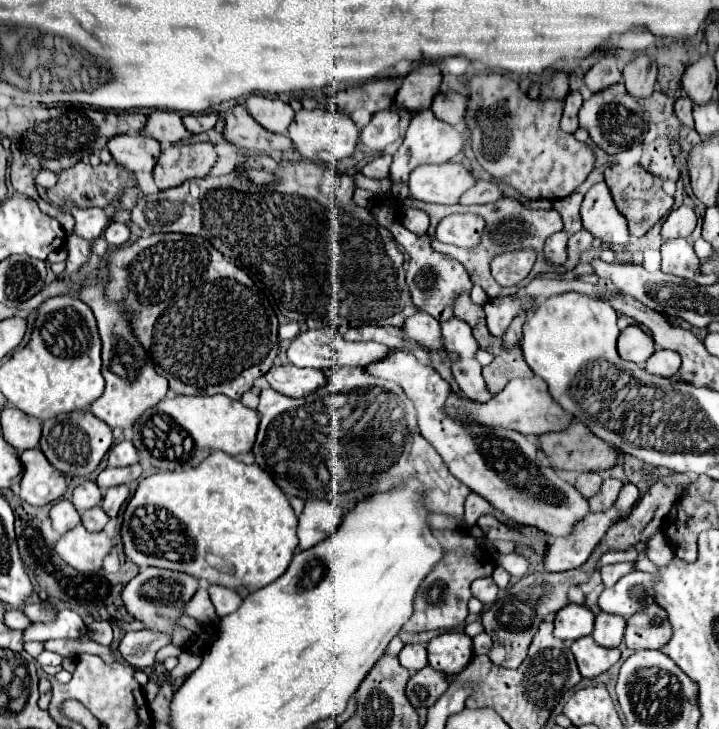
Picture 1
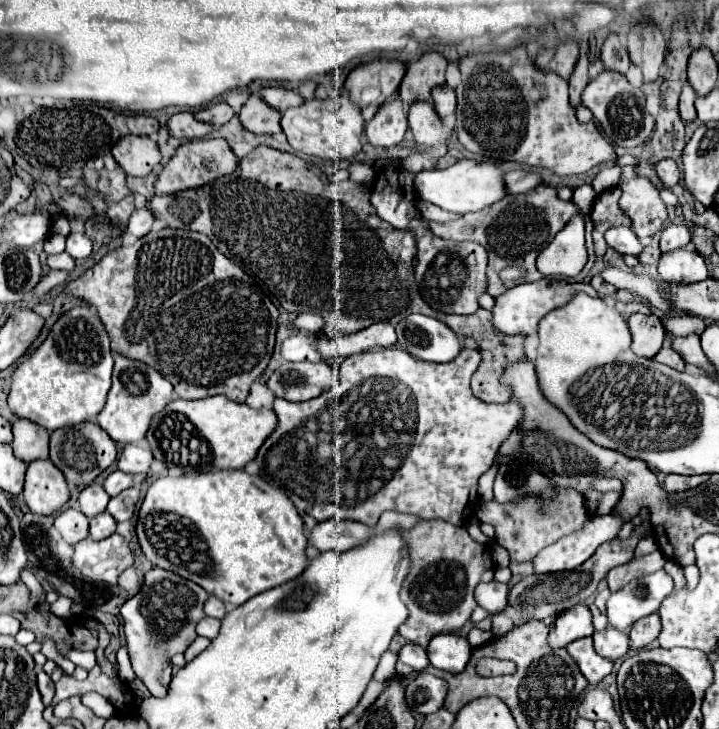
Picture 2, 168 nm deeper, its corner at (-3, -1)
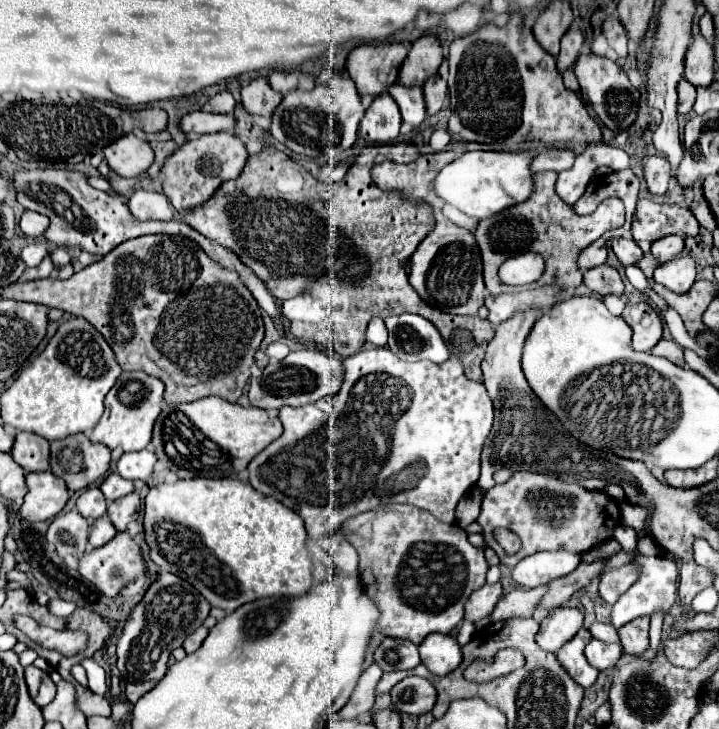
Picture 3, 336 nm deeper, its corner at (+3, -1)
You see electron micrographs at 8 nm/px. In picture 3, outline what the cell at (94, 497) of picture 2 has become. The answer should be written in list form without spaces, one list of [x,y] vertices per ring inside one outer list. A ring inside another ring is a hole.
[[[97,487],[85,489],[85,491],[79,495],[79,499],[77,499],[77,511],[79,511],[85,519],[89,519],[89,521],[105,515],[105,509],[107,509],[105,497],[103,497],[103,493],[101,493]]]

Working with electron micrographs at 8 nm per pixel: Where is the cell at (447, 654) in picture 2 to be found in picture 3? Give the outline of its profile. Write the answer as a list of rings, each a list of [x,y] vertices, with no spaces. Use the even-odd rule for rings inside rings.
[[[431,633],[425,637],[425,641],[419,645],[421,663],[435,675],[445,675],[457,669],[461,663],[461,647],[453,635],[441,635]]]

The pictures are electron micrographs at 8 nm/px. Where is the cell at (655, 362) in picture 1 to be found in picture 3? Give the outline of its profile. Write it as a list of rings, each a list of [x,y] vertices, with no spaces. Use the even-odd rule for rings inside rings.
[[[661,339],[653,349],[651,349],[653,355],[657,357],[665,357],[669,359],[671,363],[683,367],[685,361],[683,361],[683,347],[679,347],[675,341],[667,341],[667,339]]]

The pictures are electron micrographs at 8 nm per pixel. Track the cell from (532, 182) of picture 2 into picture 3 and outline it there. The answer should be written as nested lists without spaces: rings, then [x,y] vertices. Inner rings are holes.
[[[547,151],[547,153],[541,153],[537,155],[533,161],[531,161],[531,173],[537,173],[537,171],[563,171],[563,169],[569,169],[575,161],[575,155],[573,151]]]

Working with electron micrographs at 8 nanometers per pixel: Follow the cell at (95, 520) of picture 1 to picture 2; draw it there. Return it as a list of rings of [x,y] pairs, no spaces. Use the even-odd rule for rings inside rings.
[[[105,511],[105,513],[99,513],[97,517],[91,519],[91,539],[99,541],[99,539],[107,539],[109,535],[115,533],[115,519]]]

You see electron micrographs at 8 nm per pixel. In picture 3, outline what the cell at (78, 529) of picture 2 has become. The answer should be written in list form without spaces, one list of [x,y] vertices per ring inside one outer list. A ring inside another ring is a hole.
[[[75,509],[69,513],[59,513],[47,531],[47,541],[57,547],[57,553],[79,557],[87,547],[89,521],[81,517]]]

